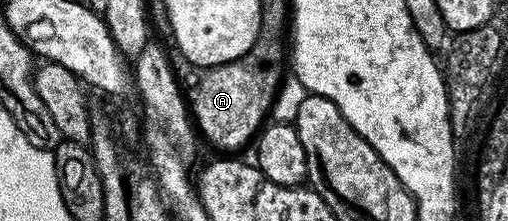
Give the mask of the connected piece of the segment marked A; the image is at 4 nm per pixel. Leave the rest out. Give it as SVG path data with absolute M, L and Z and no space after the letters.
M250 55L247 59L233 59L231 63L221 63L219 67L201 68L197 74L184 87L184 95L197 130L198 127L202 130L203 137L212 146L223 147L226 150L223 152L226 153L237 152L234 150L244 146L250 138L251 142L267 122L268 112L278 96L278 87L270 87L270 91L266 91L266 87L258 83L258 59Z

